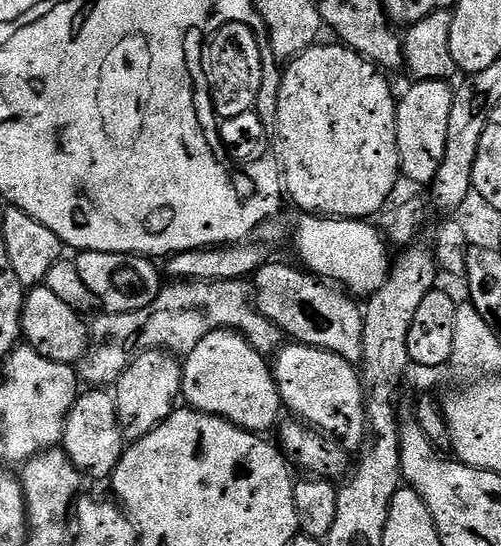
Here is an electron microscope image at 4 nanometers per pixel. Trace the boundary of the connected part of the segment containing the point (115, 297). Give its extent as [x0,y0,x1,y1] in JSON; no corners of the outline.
[75,251,163,313]

